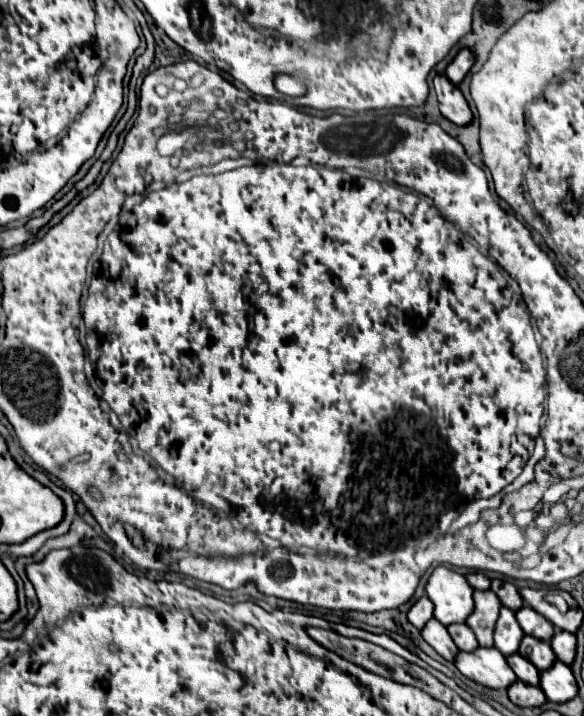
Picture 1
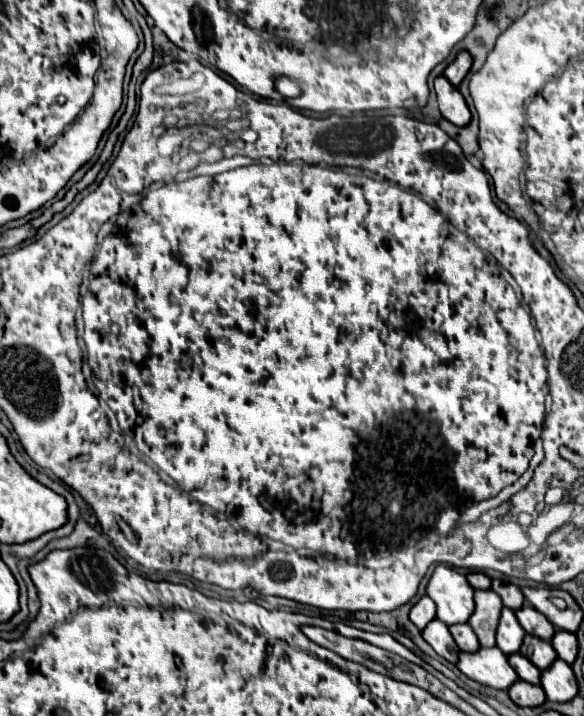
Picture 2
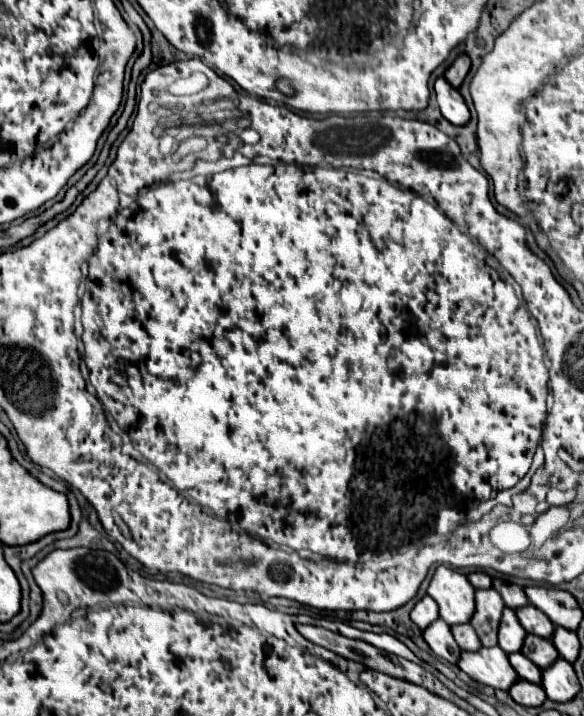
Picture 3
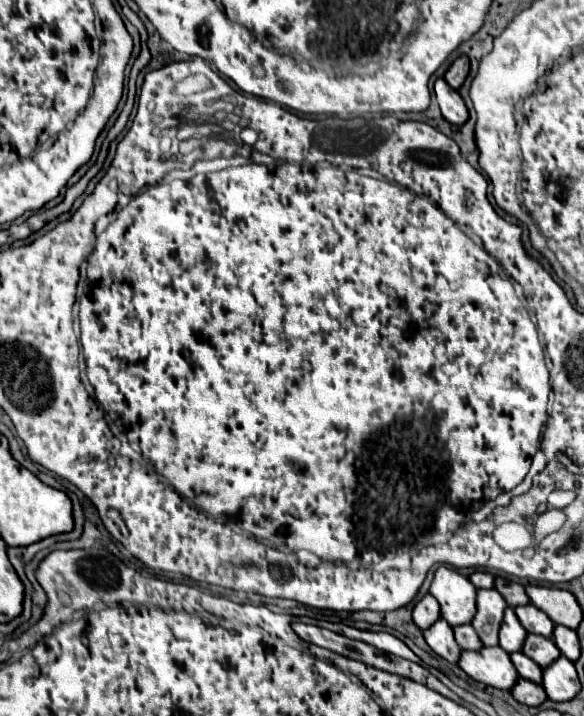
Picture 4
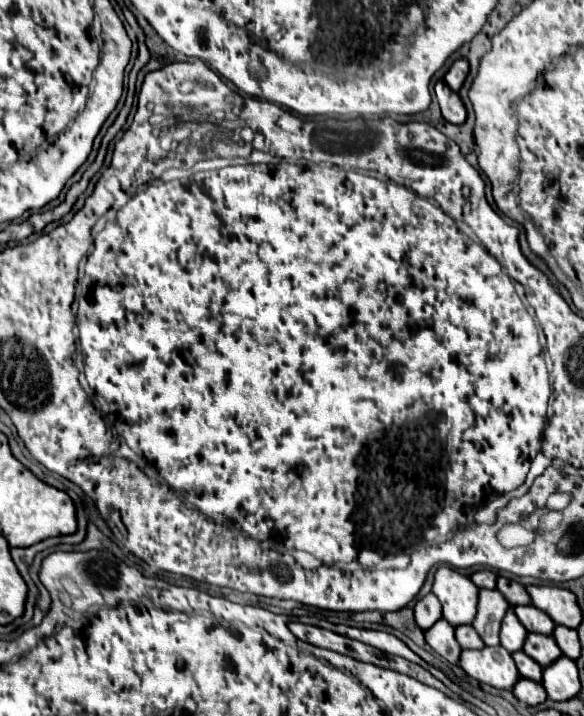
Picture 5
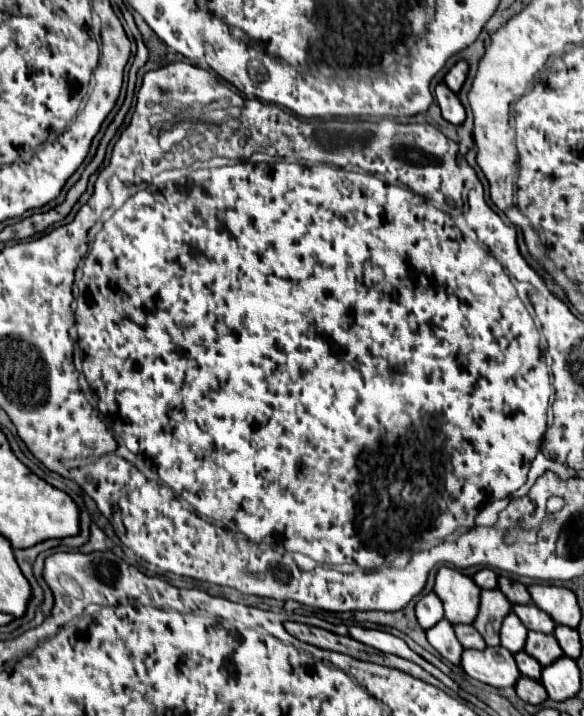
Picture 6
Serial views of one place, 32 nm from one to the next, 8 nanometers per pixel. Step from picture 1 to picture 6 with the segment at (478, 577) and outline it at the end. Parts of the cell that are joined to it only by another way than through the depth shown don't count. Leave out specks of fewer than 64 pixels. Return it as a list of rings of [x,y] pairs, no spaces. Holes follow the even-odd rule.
[[[484,568],[484,570],[480,570],[480,572],[474,574],[474,582],[476,582],[480,588],[496,588],[496,580],[498,580],[498,576],[496,576],[496,572],[490,570],[490,568]]]

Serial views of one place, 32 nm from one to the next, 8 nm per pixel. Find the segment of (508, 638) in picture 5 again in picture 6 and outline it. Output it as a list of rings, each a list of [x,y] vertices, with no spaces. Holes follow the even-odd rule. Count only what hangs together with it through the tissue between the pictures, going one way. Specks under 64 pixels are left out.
[[[510,612],[504,622],[502,622],[502,630],[500,630],[500,640],[502,640],[502,646],[506,650],[510,650],[512,654],[520,652],[526,644],[526,634],[528,630],[524,628],[524,624],[520,624],[518,616],[514,612]]]

